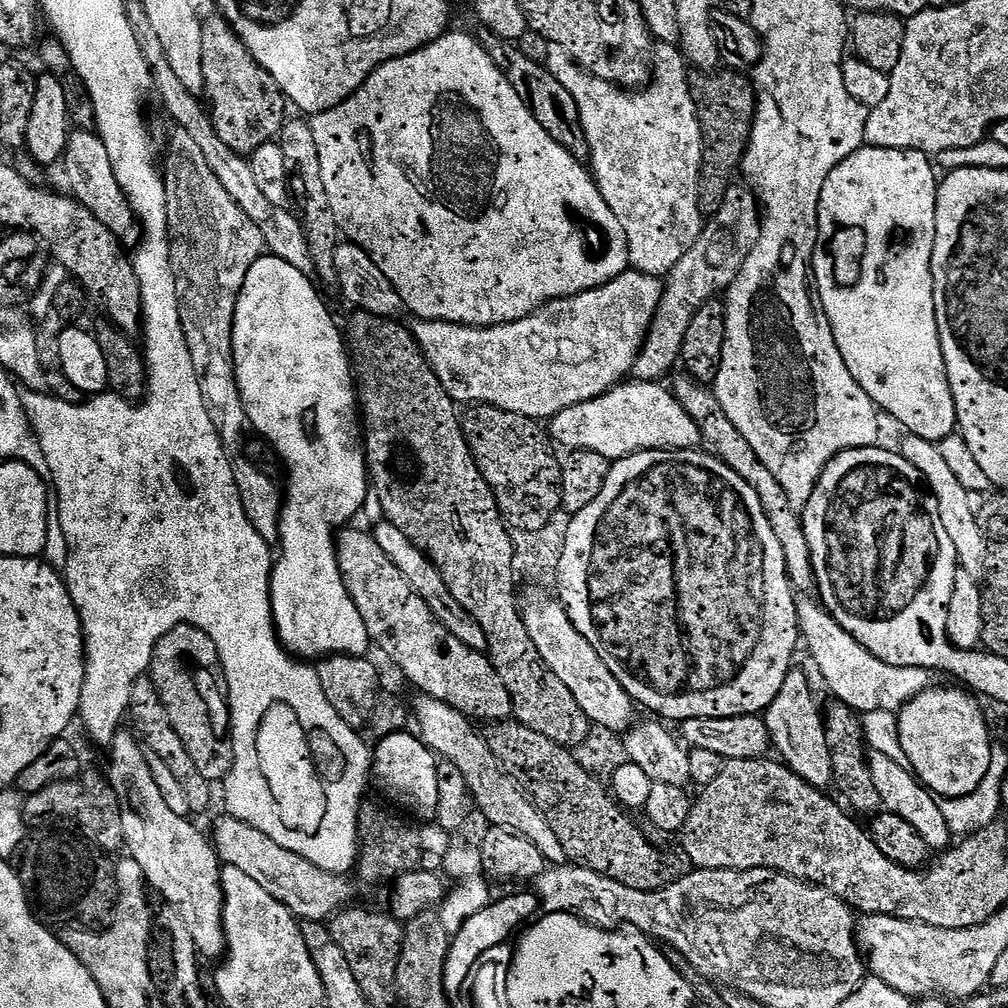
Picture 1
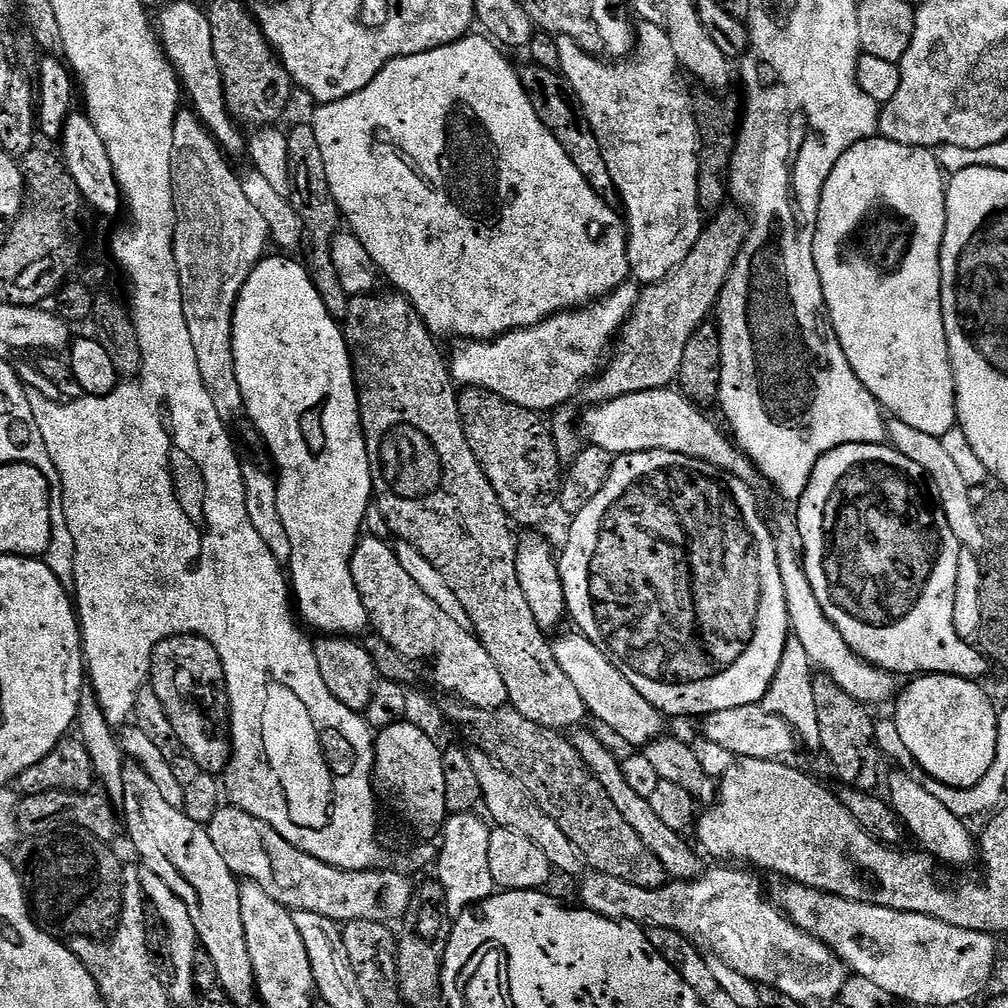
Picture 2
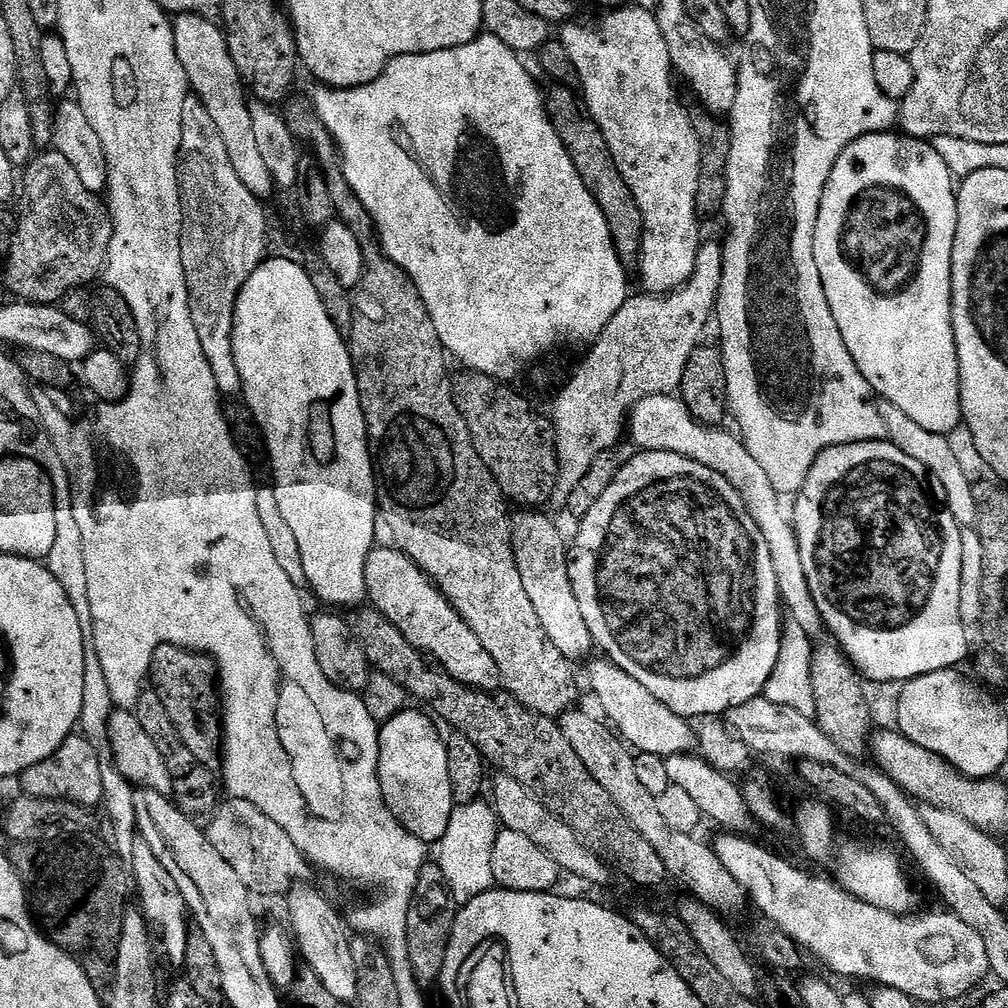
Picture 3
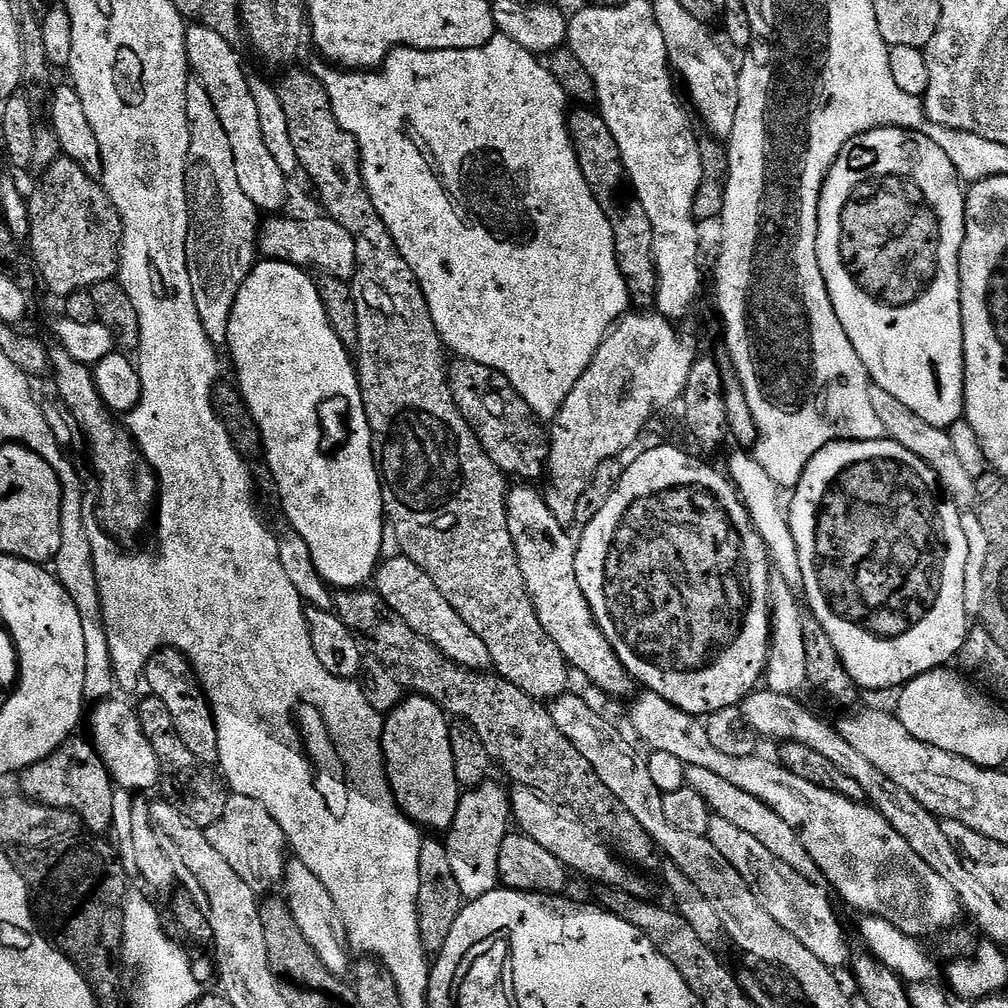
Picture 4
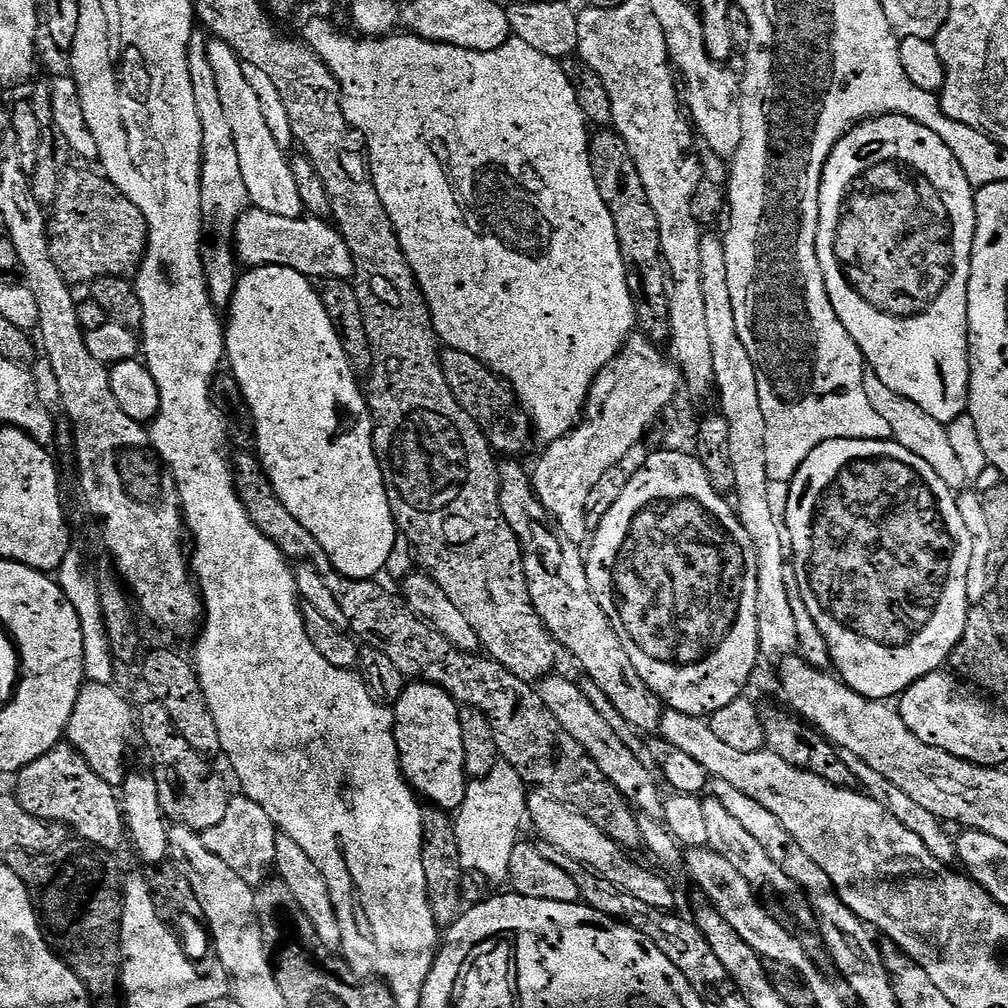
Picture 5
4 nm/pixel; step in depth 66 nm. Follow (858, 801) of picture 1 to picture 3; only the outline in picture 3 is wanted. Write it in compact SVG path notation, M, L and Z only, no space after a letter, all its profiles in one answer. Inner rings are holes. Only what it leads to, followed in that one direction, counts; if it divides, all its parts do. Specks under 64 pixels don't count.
M819 643L812 652L810 674L814 691L814 719L822 732L843 753L852 759L862 760L869 755L873 731L868 698L851 661L835 643L827 643Z

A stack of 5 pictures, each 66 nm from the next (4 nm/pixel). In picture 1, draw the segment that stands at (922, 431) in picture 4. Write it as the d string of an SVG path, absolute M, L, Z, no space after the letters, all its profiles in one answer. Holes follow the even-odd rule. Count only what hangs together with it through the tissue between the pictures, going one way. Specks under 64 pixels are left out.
M908 434L905 440L898 445L898 451L910 466L914 466L924 477L925 485L932 496L938 502L938 514L942 518L942 526L946 526L946 534L950 534L950 542L954 542L954 550L959 567L971 574L980 574L984 571L984 559L986 558L986 542L982 538L982 530L978 530L974 504L971 504L970 493L954 478L954 473L942 458L939 443L918 438Z

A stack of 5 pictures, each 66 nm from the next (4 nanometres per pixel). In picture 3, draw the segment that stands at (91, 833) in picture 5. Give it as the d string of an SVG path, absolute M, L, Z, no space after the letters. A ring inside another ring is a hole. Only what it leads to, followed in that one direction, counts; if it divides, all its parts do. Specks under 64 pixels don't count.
M73 734L50 754L50 758L42 758L30 770L21 772L18 777L19 791L30 798L46 798L47 800L69 800L75 804L81 804L89 810L103 805L102 794L102 768L94 746L83 734Z

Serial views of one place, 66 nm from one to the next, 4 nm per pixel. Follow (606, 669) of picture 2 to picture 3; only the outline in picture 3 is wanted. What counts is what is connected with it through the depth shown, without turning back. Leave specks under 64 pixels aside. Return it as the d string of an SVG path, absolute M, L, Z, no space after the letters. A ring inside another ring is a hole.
M599 659L588 668L588 680L592 683L592 692L596 695L597 702L600 703L599 711L637 753L667 758L691 753L697 747L695 727L685 717L674 714L670 706L658 702L658 698L654 698L654 694L650 694L650 690L642 686L642 682L637 682L611 660Z

